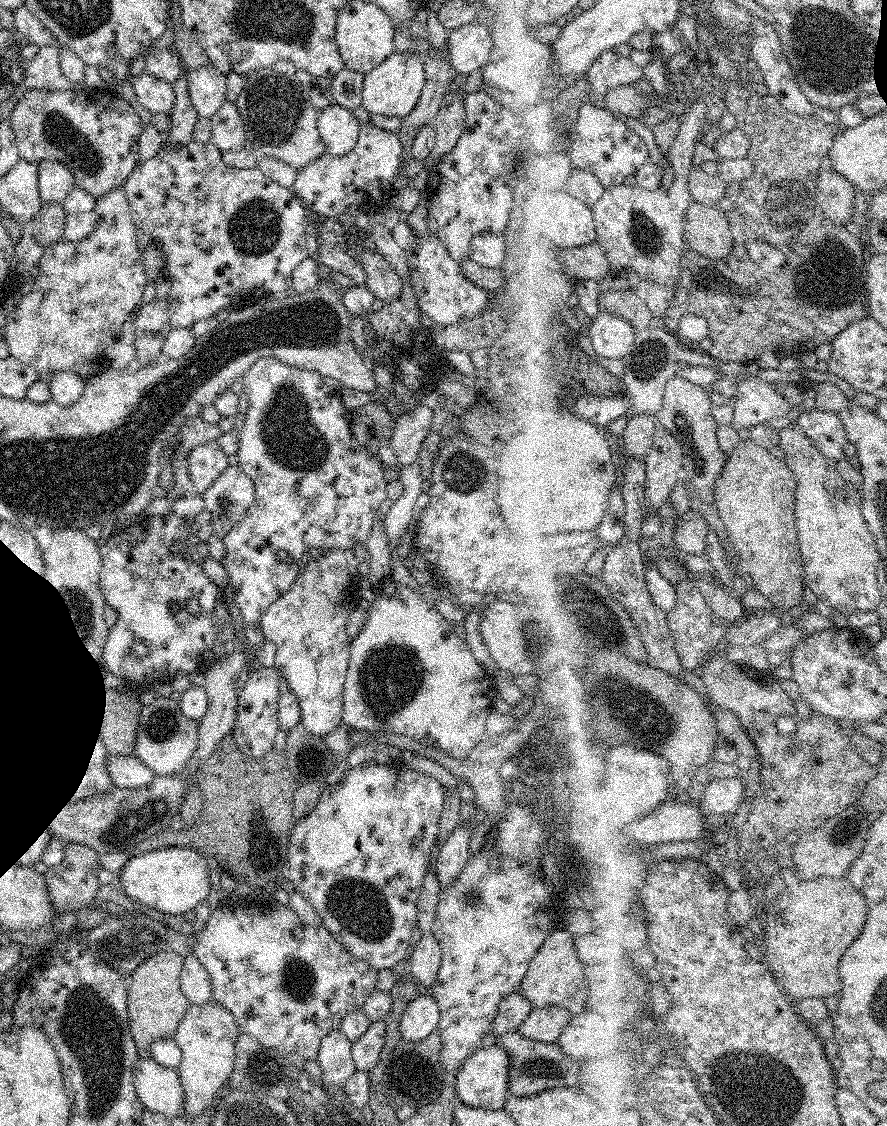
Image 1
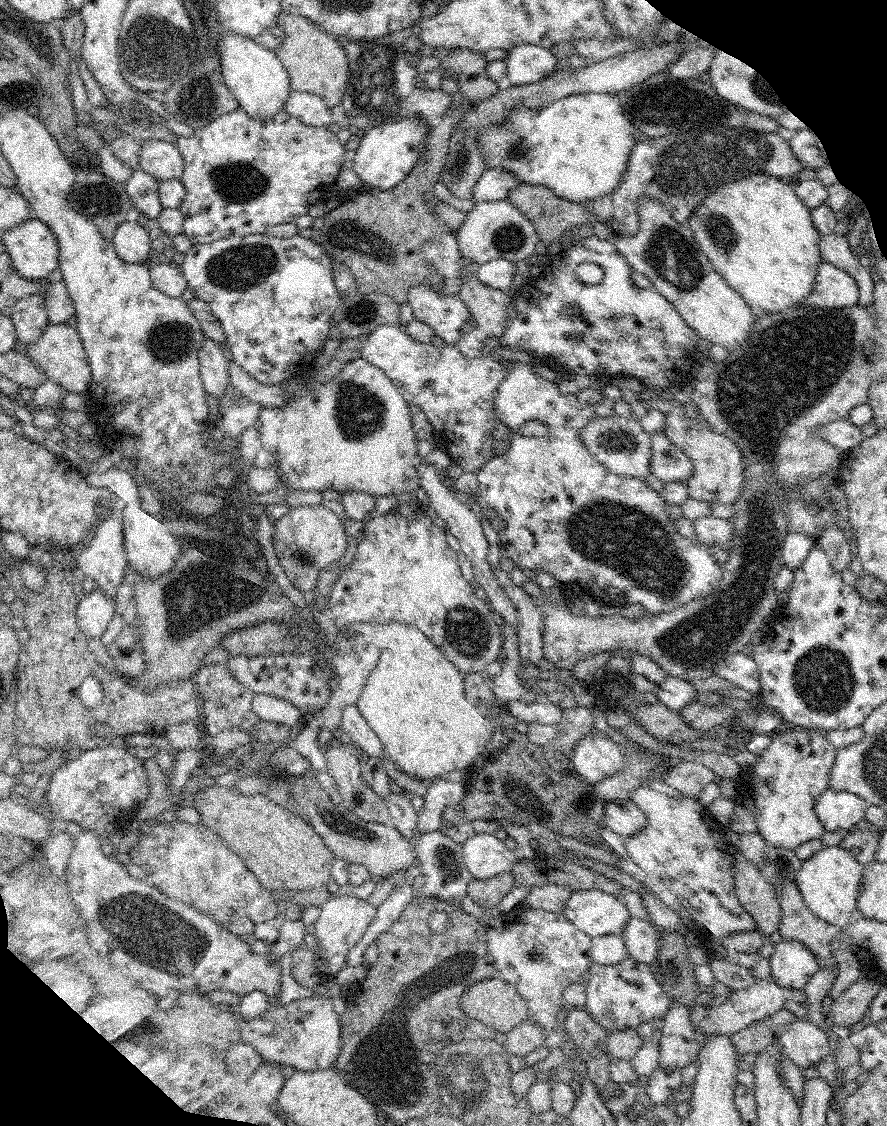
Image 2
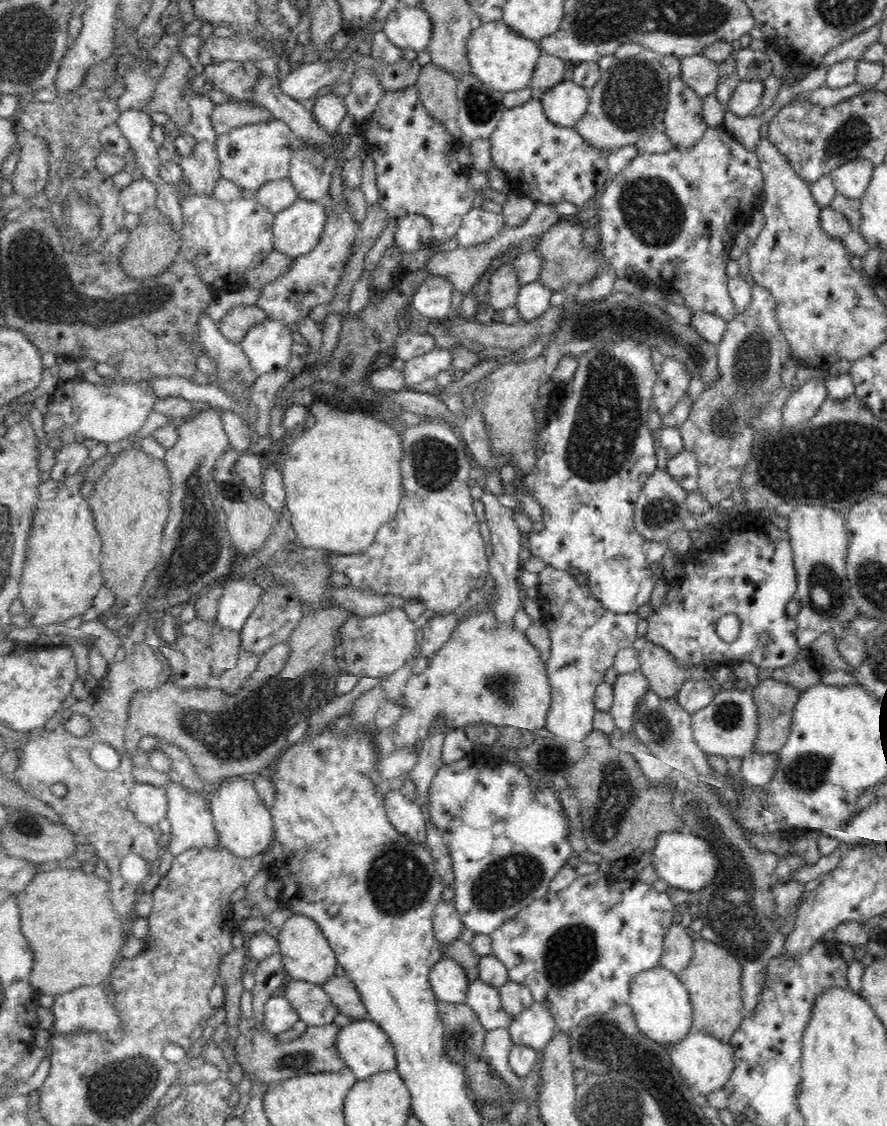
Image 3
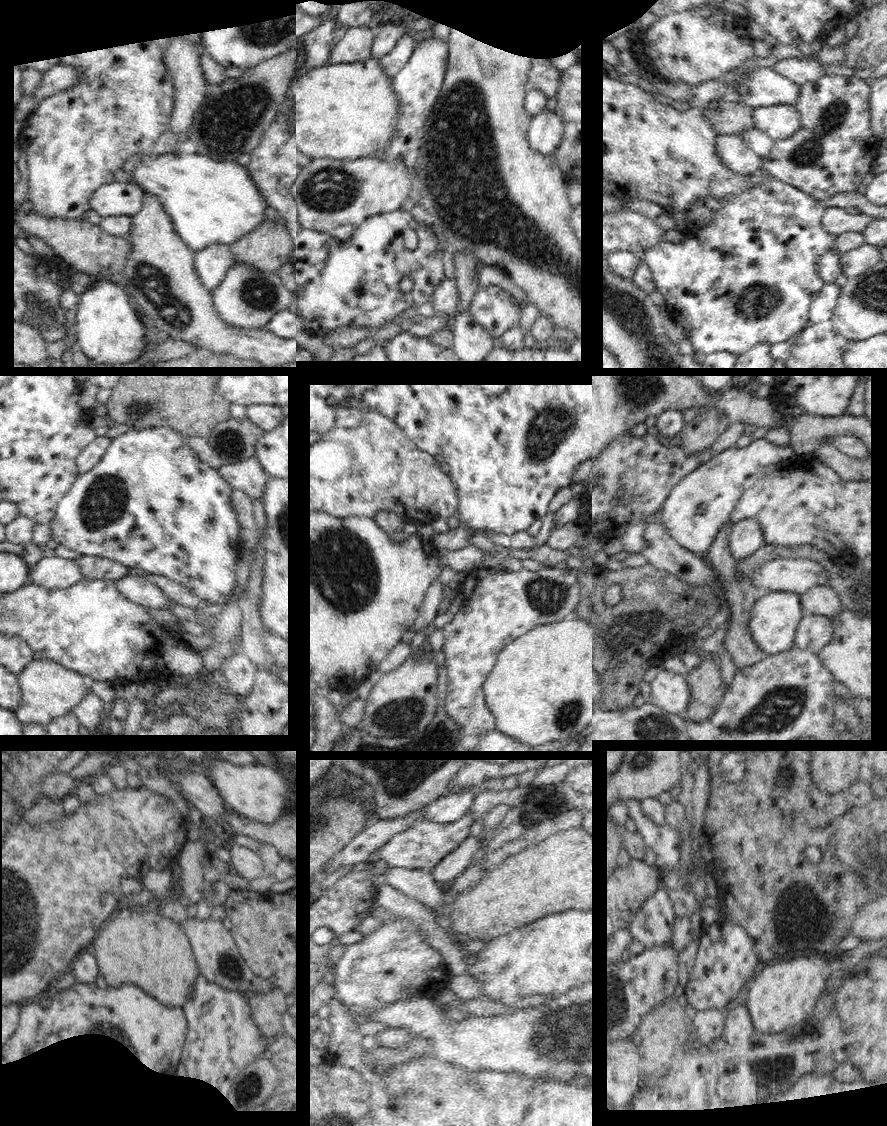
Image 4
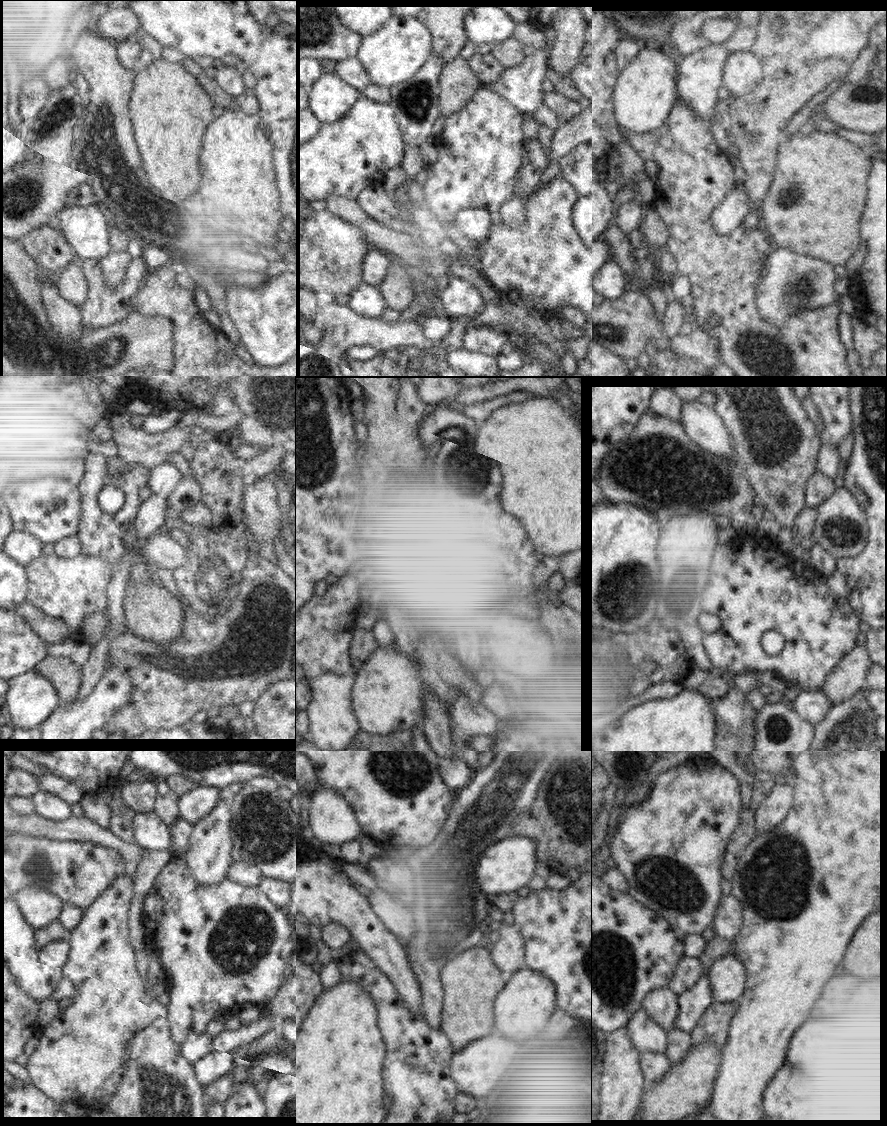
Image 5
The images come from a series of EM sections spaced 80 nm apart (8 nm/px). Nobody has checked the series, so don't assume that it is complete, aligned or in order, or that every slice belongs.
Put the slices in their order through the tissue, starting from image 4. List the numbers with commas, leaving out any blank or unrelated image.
4, 1, 2, 3, 5

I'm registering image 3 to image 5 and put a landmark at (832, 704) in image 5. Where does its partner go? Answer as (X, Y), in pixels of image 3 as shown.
(666, 690)

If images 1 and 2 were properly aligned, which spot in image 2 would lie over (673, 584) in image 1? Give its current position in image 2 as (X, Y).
(270, 718)

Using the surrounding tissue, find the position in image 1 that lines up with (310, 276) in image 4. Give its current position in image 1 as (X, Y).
(151, 654)

